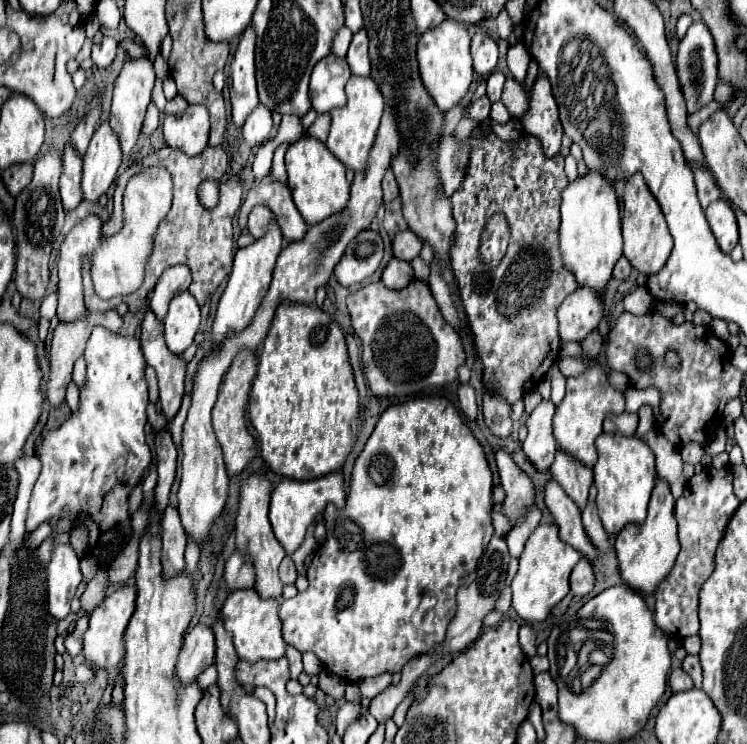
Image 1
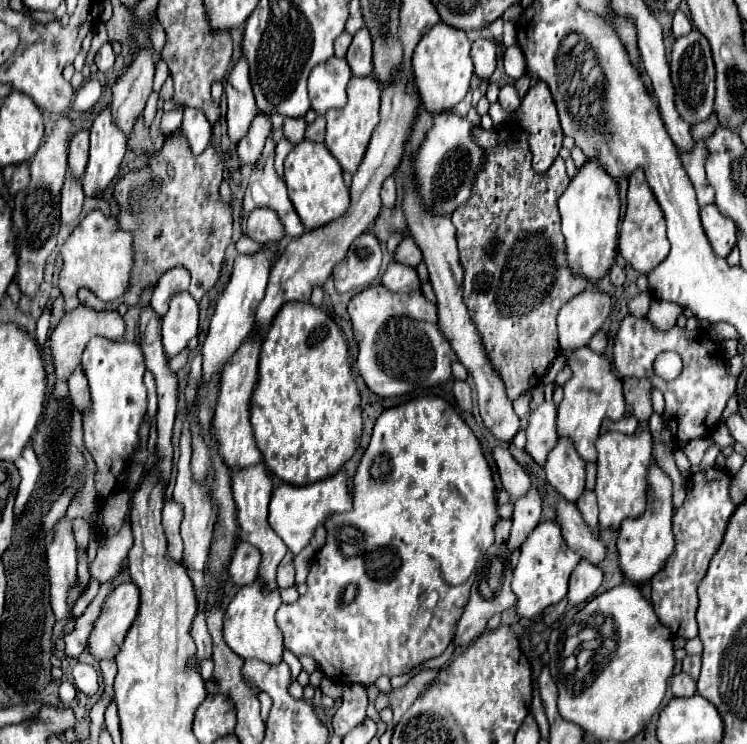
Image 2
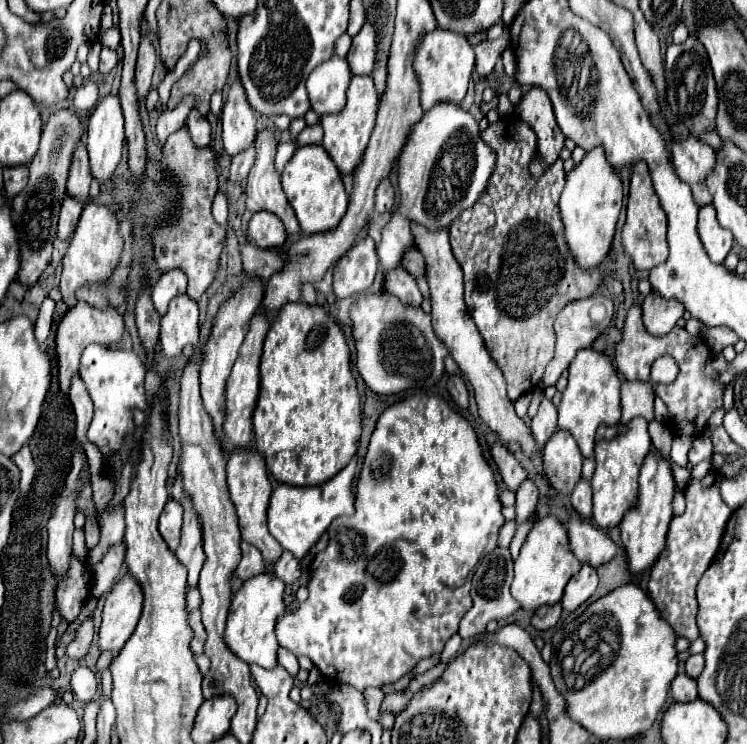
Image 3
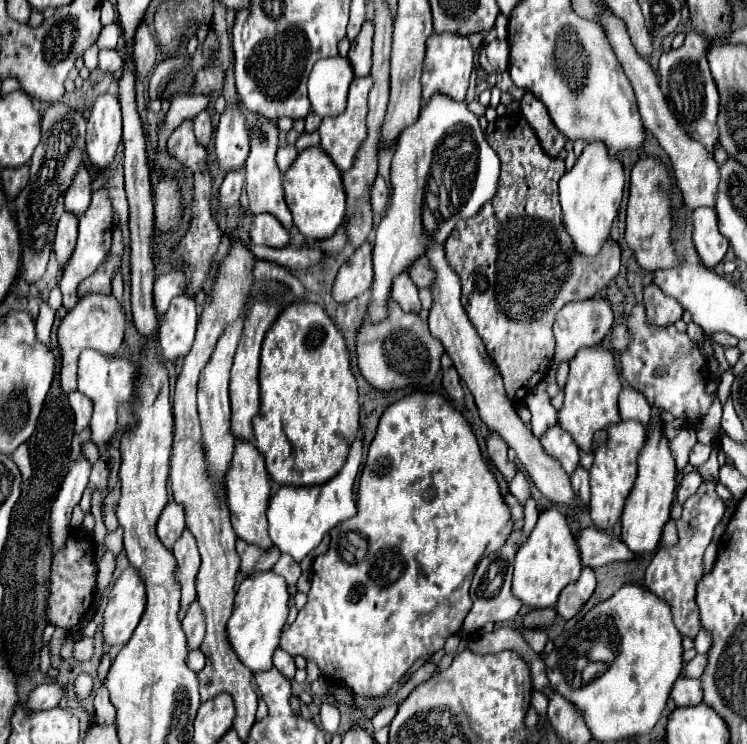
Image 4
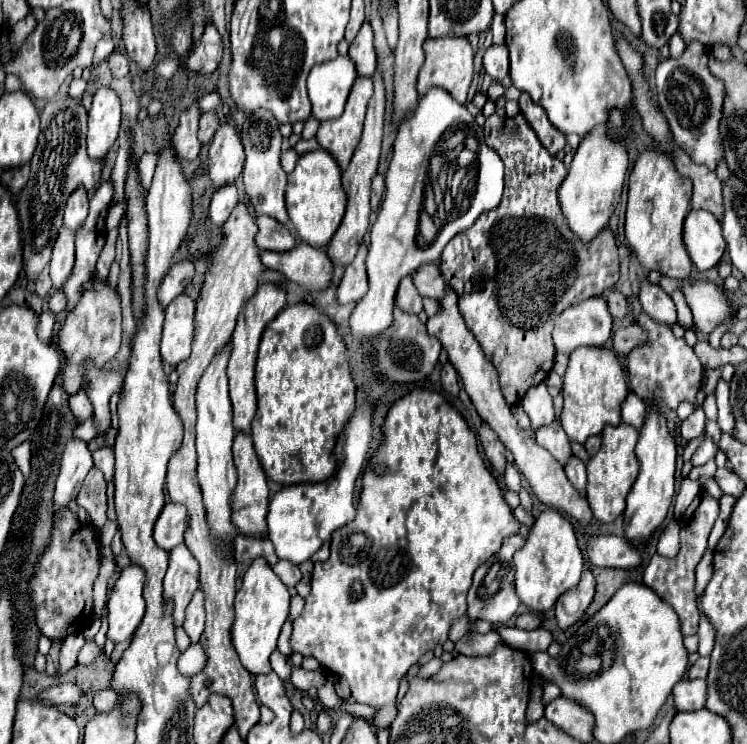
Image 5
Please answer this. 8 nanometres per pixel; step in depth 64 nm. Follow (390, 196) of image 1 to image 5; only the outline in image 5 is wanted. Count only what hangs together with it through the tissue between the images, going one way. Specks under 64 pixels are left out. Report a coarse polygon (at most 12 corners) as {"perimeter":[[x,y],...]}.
{"perimeter":[[380,174],[372,178],[370,204],[378,208],[384,192],[384,178]]}

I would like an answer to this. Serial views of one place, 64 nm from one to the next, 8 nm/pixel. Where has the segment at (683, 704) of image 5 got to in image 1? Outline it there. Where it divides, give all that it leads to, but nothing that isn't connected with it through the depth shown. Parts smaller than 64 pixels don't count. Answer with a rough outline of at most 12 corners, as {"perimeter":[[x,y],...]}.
{"perimeter":[[676,668],[668,684],[672,692],[688,692],[694,688],[692,678]]}

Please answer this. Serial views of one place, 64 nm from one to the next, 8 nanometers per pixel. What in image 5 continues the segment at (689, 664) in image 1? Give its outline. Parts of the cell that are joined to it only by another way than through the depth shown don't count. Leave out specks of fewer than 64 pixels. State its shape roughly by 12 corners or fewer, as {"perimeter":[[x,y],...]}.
{"perimeter":[[700,658],[690,666],[690,678],[708,676],[708,660]]}

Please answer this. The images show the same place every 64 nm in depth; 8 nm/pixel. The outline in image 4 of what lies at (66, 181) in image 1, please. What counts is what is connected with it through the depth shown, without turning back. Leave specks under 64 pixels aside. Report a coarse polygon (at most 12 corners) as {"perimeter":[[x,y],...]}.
{"perimeter":[[60,218],[54,256],[60,268],[74,252],[78,218]]}

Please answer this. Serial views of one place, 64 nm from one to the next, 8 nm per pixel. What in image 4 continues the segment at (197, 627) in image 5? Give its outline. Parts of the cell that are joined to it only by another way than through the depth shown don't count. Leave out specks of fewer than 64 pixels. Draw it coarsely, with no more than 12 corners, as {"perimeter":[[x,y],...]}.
{"perimeter":[[194,600],[182,620],[188,648],[204,638],[204,610]]}

